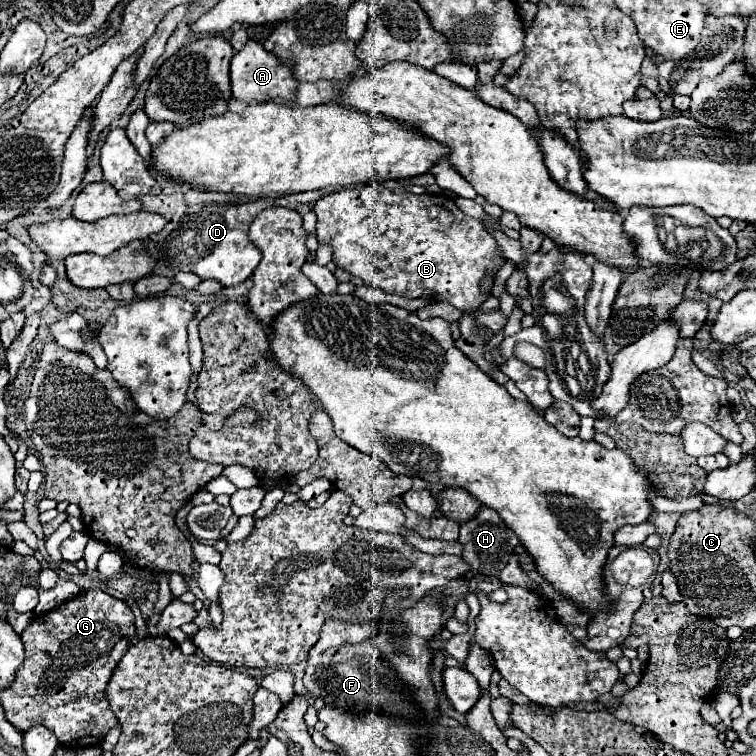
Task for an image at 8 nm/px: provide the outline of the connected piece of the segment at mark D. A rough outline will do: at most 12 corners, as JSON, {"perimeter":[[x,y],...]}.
{"perimeter":[[327,193],[206,205],[166,237],[172,271],[242,283],[260,263],[248,239],[272,205],[296,207]]}

